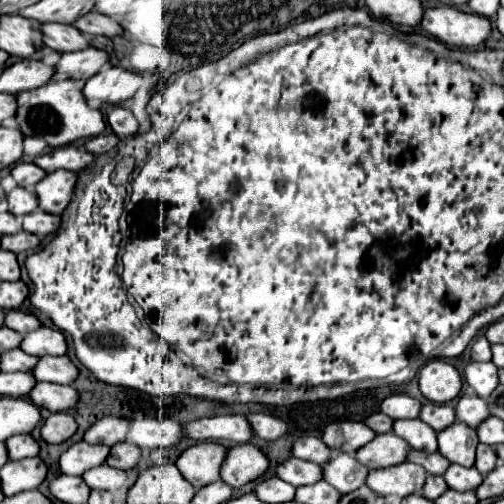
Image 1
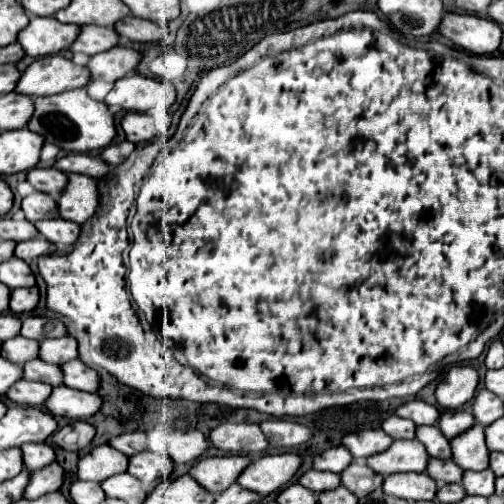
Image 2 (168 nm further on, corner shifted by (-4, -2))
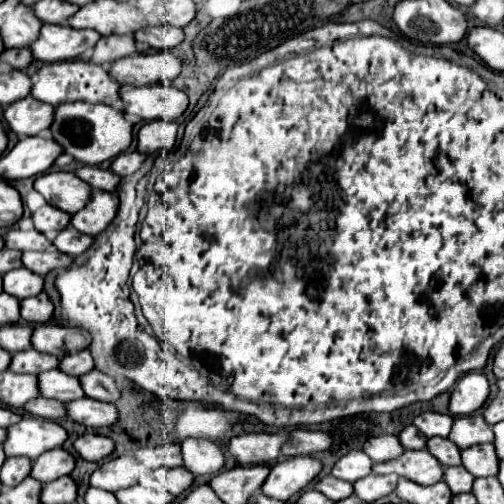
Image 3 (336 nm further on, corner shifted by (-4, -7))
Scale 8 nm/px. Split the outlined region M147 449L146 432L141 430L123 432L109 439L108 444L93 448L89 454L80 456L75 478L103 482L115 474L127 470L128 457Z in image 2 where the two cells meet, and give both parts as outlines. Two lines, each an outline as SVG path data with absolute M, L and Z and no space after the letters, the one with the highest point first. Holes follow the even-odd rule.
M141 430L123 432L109 439L108 445L127 455L127 457L133 456L133 454L147 449L146 432Z
M108 444L97 446L88 453L80 456L77 462L75 478L78 480L100 483L127 470L127 455Z

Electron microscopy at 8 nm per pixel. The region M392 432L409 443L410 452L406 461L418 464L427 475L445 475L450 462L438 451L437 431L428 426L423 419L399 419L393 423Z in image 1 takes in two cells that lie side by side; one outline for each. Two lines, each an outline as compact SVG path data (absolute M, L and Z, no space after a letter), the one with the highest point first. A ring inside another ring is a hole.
M423 419L395 420L392 432L406 440L412 450L438 452L437 431L428 426Z
M410 449L406 461L418 464L418 466L424 468L424 471L427 471L427 475L433 476L443 477L448 468L450 468L449 460L444 458L439 451L429 453Z

